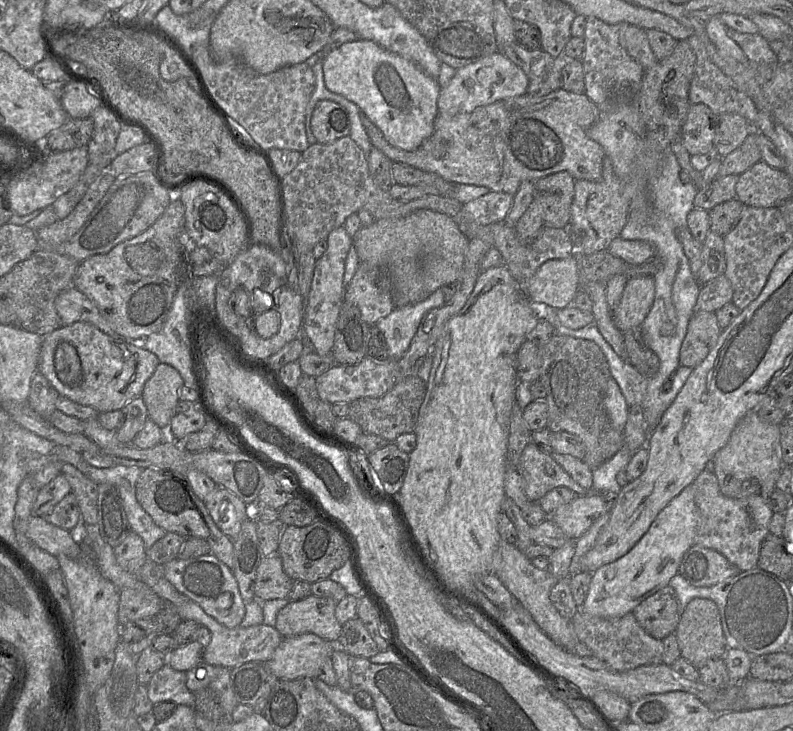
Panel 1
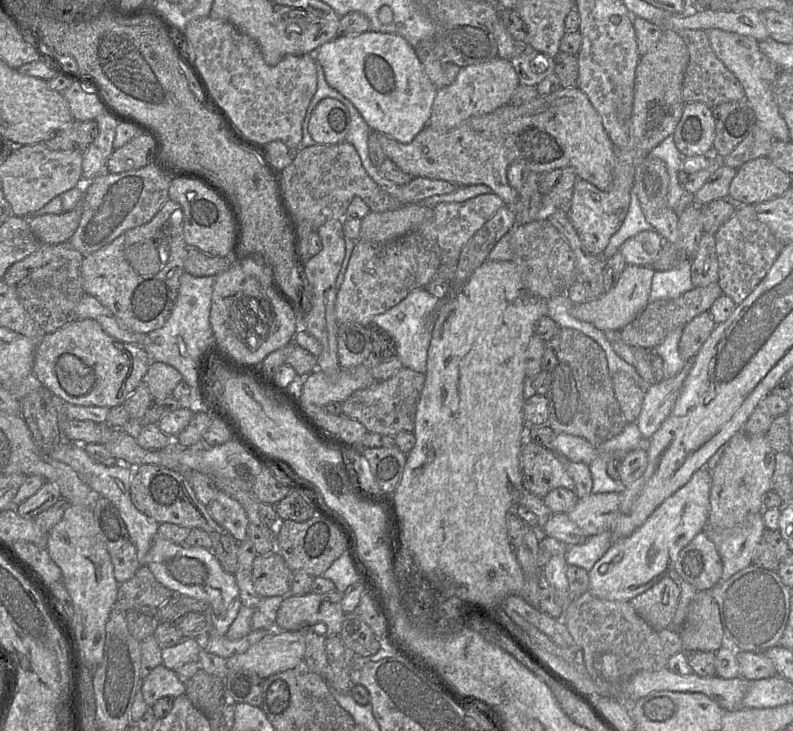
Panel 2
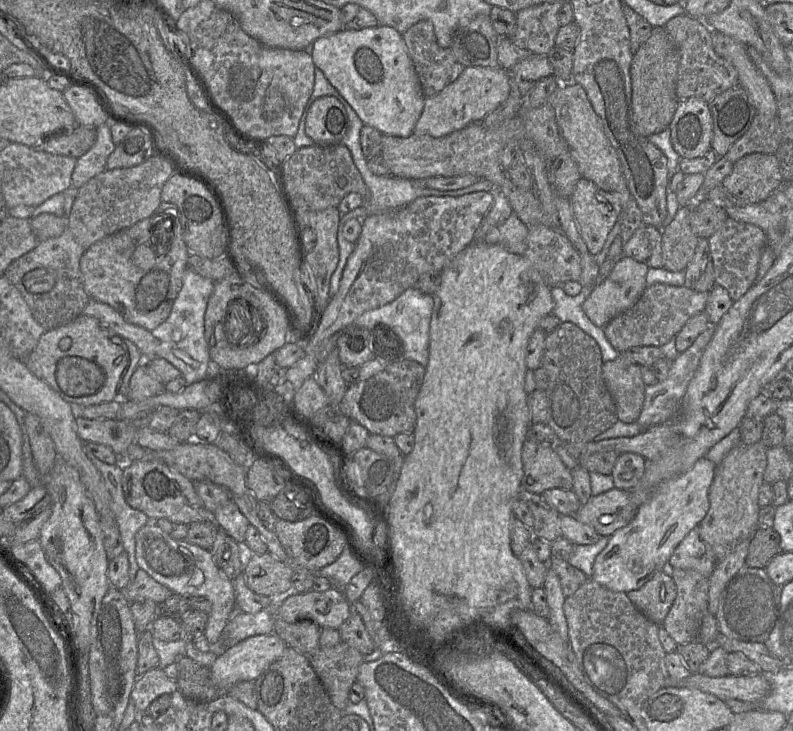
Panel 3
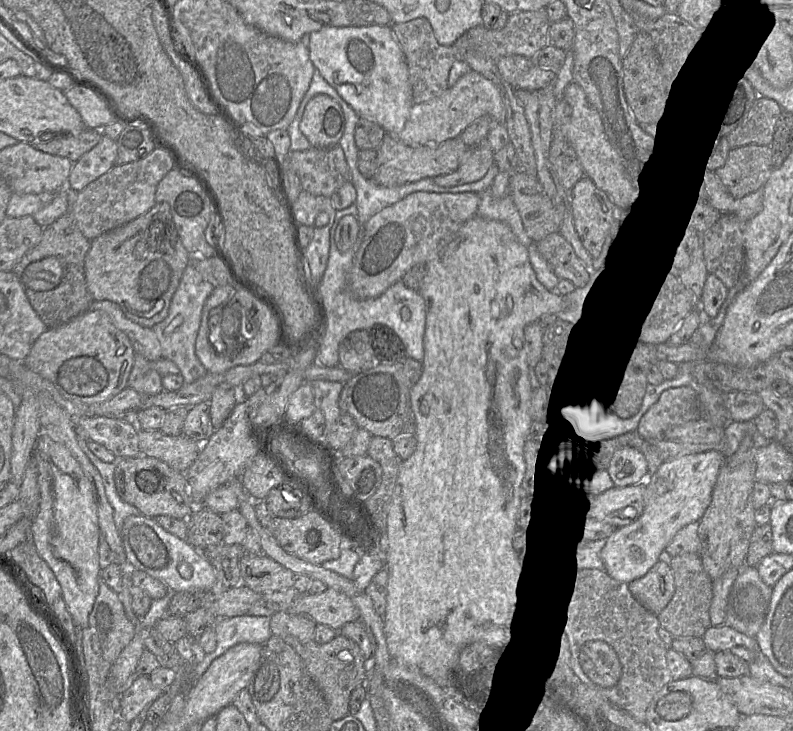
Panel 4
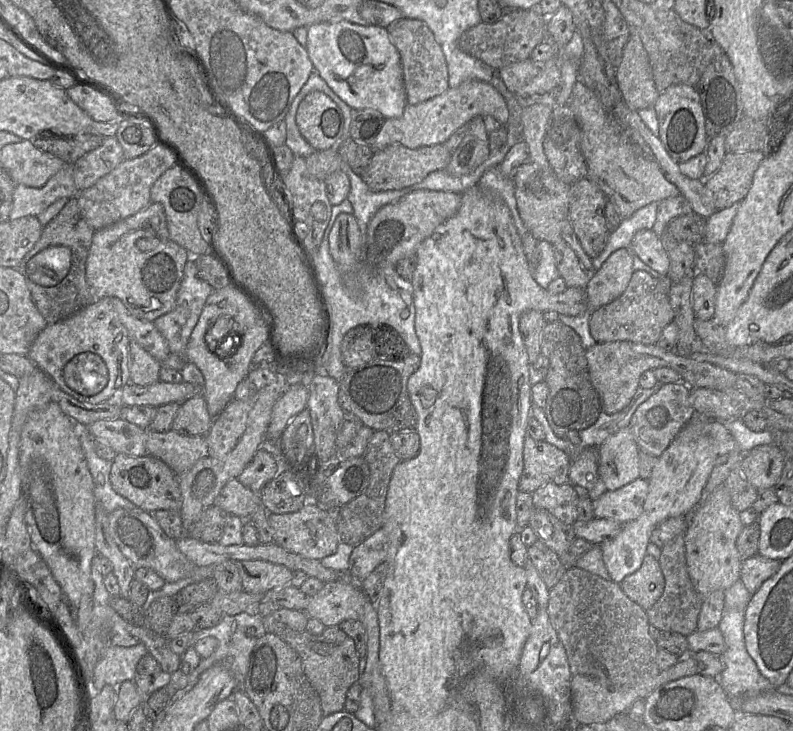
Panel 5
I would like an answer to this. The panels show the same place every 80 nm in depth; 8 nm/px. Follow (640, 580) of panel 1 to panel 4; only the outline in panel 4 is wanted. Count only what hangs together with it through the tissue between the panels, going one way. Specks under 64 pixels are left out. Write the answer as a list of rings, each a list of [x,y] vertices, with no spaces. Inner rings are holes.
[[[708,450],[661,463],[643,483],[644,508],[642,514],[633,523],[611,531],[603,542],[600,553],[602,571],[612,579],[626,584],[644,576],[659,561],[660,554],[677,532],[686,525],[701,519],[711,502],[712,491],[725,458],[721,451]]]

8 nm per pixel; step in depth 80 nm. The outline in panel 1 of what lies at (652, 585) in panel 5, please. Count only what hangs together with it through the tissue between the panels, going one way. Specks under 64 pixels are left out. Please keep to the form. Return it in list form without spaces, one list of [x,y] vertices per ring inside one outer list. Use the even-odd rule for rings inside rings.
[[[667,585],[636,606],[633,614],[649,635],[662,641],[676,631],[680,605],[672,587]]]

